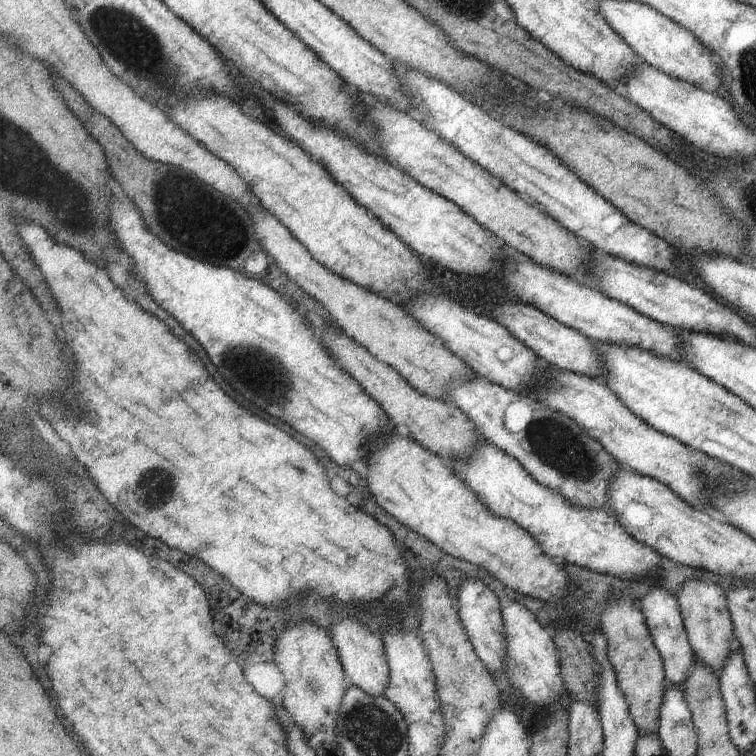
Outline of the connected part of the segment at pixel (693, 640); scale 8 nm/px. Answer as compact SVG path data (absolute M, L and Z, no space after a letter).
M701 576L685 582L677 597L693 652L696 652L699 661L718 675L726 664L729 650L737 644L737 642L727 642L727 640L735 640L735 636L733 636L734 628L731 626L732 620L729 620L730 614L725 610L726 598L723 598L723 590L713 582L707 582L707 576L705 578Z

